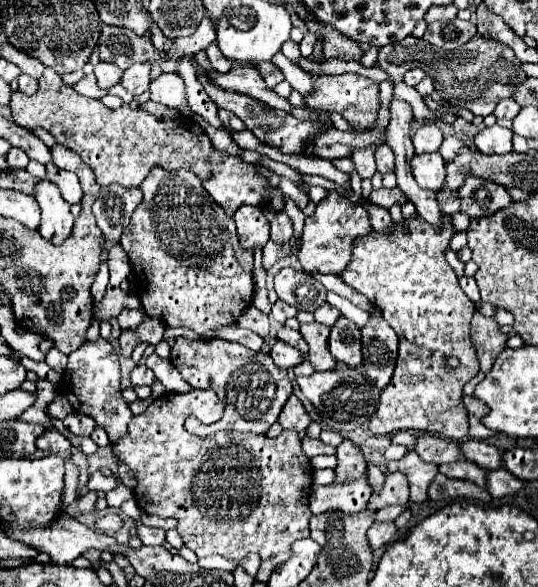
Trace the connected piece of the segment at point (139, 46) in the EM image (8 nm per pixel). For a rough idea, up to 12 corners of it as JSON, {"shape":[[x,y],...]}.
{"shape":[[104,26],[100,60],[126,70],[136,62],[176,72],[178,61],[130,28]]}

